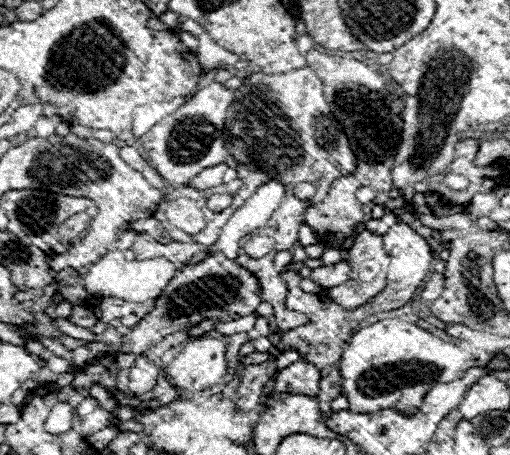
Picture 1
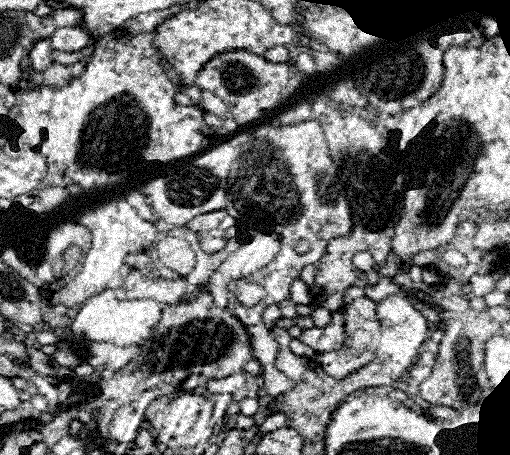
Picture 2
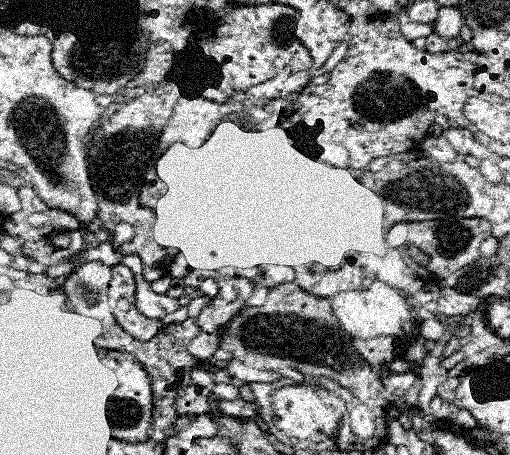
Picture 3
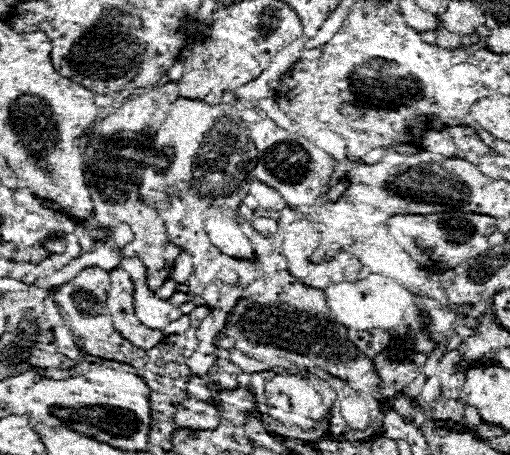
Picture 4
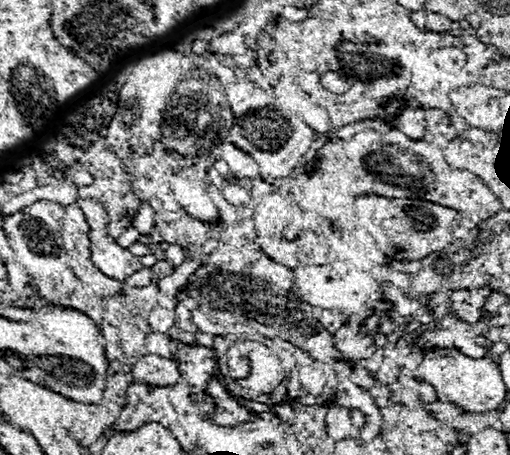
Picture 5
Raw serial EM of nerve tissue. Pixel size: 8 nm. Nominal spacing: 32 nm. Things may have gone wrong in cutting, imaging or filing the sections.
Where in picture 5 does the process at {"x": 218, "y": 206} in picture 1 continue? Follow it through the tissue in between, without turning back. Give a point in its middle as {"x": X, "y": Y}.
{"x": 239, "y": 197}

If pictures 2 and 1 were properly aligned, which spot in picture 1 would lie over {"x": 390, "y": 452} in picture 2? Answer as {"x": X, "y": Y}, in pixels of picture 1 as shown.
{"x": 407, "y": 374}

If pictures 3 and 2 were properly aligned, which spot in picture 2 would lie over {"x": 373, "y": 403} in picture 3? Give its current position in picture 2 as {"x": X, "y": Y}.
{"x": 112, "y": 406}

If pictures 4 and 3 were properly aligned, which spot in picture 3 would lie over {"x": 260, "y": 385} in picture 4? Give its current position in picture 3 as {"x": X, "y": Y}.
{"x": 265, "y": 396}

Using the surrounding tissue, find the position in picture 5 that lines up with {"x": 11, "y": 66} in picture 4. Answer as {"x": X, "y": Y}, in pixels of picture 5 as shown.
{"x": 8, "y": 29}

